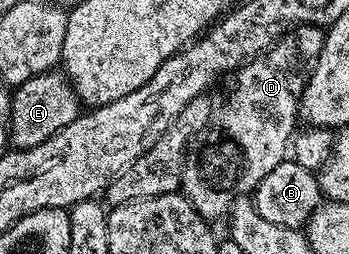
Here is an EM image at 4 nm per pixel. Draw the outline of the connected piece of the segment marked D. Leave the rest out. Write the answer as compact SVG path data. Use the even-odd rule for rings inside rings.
M295 26L271 49L249 59L244 66L237 67L232 75L233 91L230 92L225 107L222 110L220 107L203 137L186 153L185 162L181 166L181 190L185 199L201 213L202 218L224 219L236 198L252 195L259 180L263 180L263 176L267 176L267 172L271 172L275 164L286 161L291 139L298 125L296 122L299 122L299 99L309 82L311 72L315 72L319 52L323 52L325 35L326 31L319 26Z

